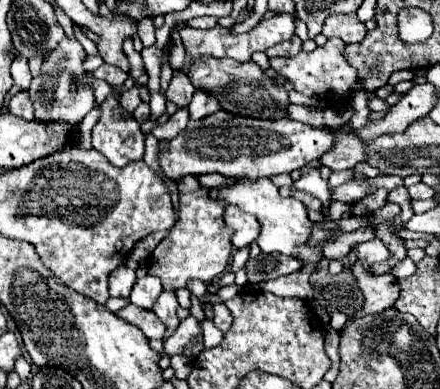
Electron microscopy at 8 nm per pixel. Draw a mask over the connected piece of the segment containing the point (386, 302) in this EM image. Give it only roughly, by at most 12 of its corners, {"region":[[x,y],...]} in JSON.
{"region":[[353,265],[365,303],[347,323],[393,307],[397,279],[389,273],[371,275]]}

